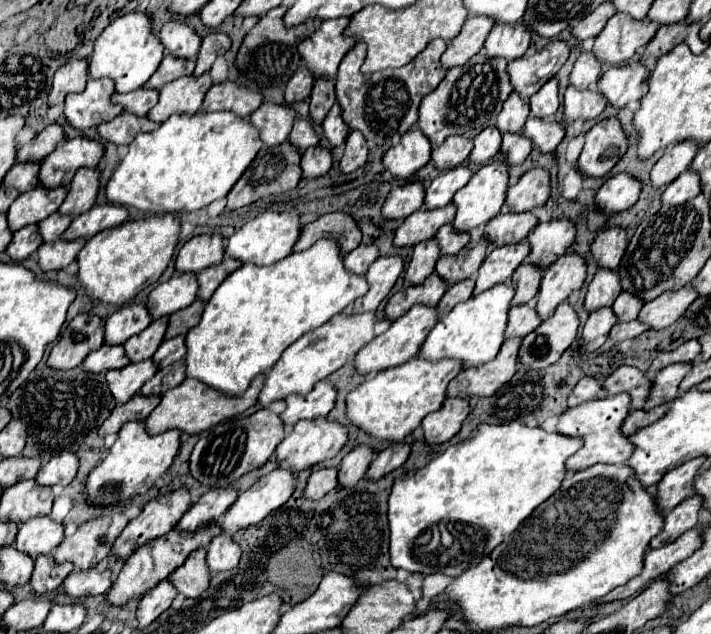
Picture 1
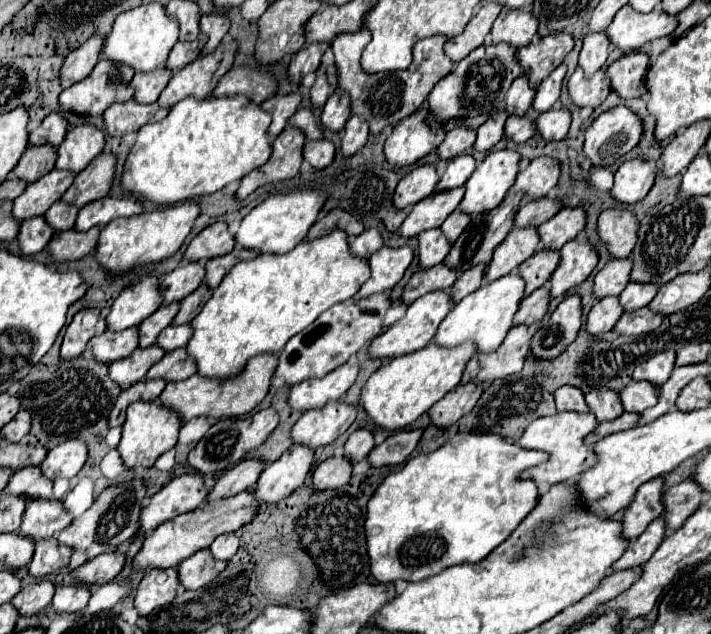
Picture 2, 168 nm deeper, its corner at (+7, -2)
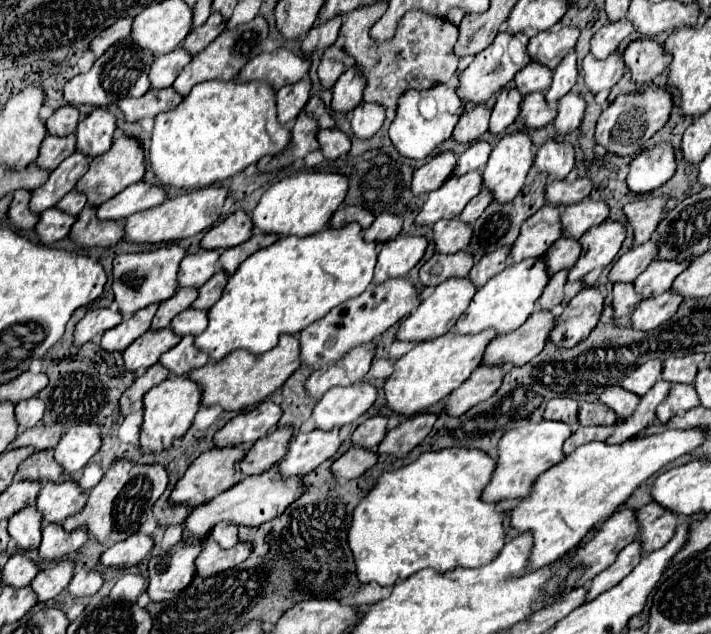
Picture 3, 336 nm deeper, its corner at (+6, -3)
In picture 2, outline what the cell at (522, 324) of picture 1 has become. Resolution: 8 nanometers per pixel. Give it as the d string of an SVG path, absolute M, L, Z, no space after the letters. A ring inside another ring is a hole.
M541 287L521 301L521 307L517 309L513 323L515 325L533 325L533 323L539 325L547 313L547 305L549 305L549 289Z

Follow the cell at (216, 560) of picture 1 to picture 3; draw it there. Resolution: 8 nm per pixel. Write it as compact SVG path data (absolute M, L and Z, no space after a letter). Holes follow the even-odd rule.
M230 522L216 524L216 526L212 528L212 536L214 536L214 540L216 540L222 548L232 548L232 546L238 542L238 526L236 526L236 524L230 524Z

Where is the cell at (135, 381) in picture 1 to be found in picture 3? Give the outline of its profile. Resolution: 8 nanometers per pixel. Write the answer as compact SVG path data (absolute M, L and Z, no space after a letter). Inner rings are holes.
M172 328L148 330L146 334L142 334L134 344L130 344L122 352L126 370L144 372L146 368L154 366L166 350L174 348L178 344L178 340L180 338L172 332Z

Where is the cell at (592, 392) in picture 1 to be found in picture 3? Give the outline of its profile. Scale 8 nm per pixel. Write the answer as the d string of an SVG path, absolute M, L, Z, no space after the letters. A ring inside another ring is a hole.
M556 398L556 400L550 400L550 404L546 406L544 420L566 422L566 424L570 424L572 432L576 432L576 430L578 430L576 414L578 414L578 402L576 402L576 400L570 400L570 398Z

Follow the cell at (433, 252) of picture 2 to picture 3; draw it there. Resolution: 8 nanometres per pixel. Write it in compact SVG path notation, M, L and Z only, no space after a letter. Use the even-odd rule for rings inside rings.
M450 218L450 220L438 220L434 224L434 242L436 242L436 250L442 254L454 254L466 248L466 244L470 244L470 236L472 236L472 224L466 224L458 218Z

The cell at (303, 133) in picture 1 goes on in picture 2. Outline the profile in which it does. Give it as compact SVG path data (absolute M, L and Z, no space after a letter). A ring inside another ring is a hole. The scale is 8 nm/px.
M299 109L299 111L289 119L289 123L287 123L287 125L291 125L291 127L295 127L295 129L303 131L303 135L305 135L305 139L307 139L307 141L323 139L321 127L317 125L317 121L315 121L315 117L313 117L311 109Z

